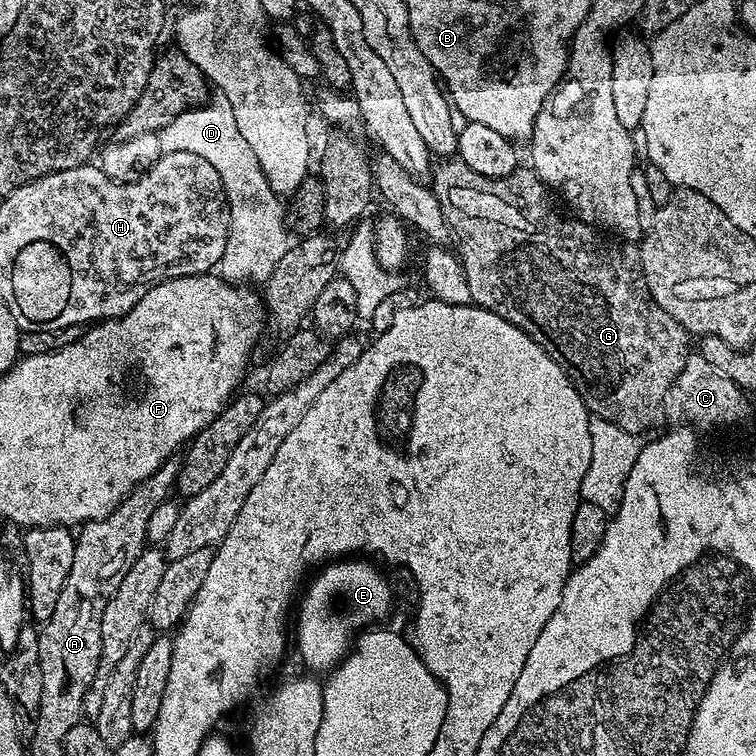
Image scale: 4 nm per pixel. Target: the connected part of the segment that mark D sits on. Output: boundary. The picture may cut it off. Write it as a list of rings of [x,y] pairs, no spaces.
[[[223,98],[205,103],[203,106],[189,108],[178,114],[158,133],[162,153],[189,152],[198,154],[198,158],[206,158],[214,170],[218,170],[218,178],[222,178],[224,193],[228,199],[228,216],[232,227],[228,230],[226,250],[218,265],[218,272],[229,282],[252,282],[265,275],[264,248],[272,248],[275,244],[283,245],[286,236],[286,204],[276,191],[266,182],[266,174],[262,174],[262,166],[258,166],[258,158],[254,158],[254,150],[242,134],[238,134],[238,126],[234,122],[234,110],[230,110],[230,102]]]

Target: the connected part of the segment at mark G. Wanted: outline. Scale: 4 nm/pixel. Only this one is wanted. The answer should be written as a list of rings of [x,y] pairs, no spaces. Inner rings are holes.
[[[444,158],[431,169],[430,187],[437,199],[440,200],[451,239],[453,241],[456,239],[454,248],[466,270],[466,283],[470,285],[472,304],[478,308],[485,308],[487,312],[503,316],[505,320],[512,323],[514,328],[522,329],[534,343],[542,346],[542,350],[546,350],[546,354],[550,354],[550,358],[554,358],[554,362],[558,362],[558,366],[562,366],[562,370],[578,390],[582,402],[593,417],[610,422],[622,430],[648,434],[648,431],[659,420],[662,420],[666,394],[672,383],[676,381],[676,376],[682,374],[682,370],[686,366],[690,355],[690,349],[688,349],[690,333],[677,320],[670,318],[670,314],[666,314],[666,310],[662,310],[662,306],[658,306],[658,302],[654,302],[654,298],[650,294],[650,286],[646,286],[639,247],[632,242],[621,242],[619,239],[609,238],[603,231],[593,228],[592,225],[584,223],[579,218],[567,220],[548,201],[549,189],[528,166],[517,167],[516,171],[508,175],[505,180],[491,180],[485,176],[474,174],[474,170],[470,170],[470,166],[463,164],[459,158]]]

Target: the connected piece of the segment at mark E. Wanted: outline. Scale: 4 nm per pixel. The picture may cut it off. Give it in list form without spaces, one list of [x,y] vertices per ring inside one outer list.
[[[344,558],[339,562],[329,562],[323,565],[307,581],[306,587],[299,597],[298,611],[294,616],[294,624],[296,620],[296,644],[300,647],[300,656],[304,659],[305,666],[313,668],[316,672],[324,674],[334,669],[349,651],[350,641],[353,639],[354,633],[365,626],[375,625],[377,623],[375,620],[382,619],[392,608],[392,588],[388,585],[387,578],[374,565],[363,564],[360,560],[363,559]]]

